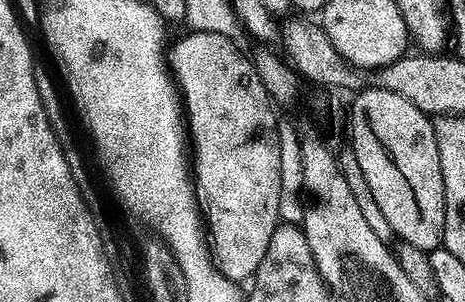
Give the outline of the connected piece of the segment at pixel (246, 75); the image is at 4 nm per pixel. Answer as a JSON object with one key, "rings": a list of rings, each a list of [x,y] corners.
{"rings":[[[188,31],[175,45],[169,48],[169,72],[173,77],[178,91],[181,93],[181,104],[185,109],[185,124],[189,129],[189,144],[195,147],[195,168],[193,164],[193,183],[195,185],[195,203],[205,217],[205,228],[209,233],[209,247],[211,255],[215,257],[215,264],[219,272],[225,274],[227,280],[236,282],[250,281],[255,271],[261,266],[261,258],[265,258],[265,250],[269,250],[269,238],[273,238],[275,229],[281,223],[279,214],[279,195],[281,194],[281,150],[279,149],[279,120],[273,107],[273,99],[265,90],[261,78],[257,74],[252,57],[237,50],[235,42],[221,34]]]}

